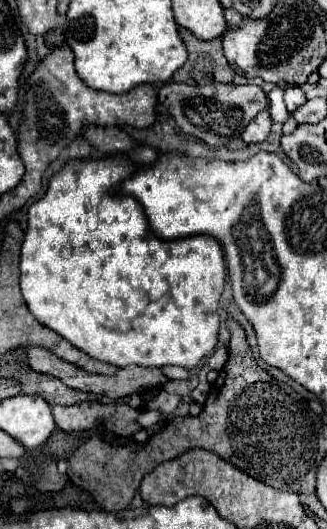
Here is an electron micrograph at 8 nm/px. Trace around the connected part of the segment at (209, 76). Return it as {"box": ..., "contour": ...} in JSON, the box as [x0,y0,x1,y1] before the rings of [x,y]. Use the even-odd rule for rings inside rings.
{"box":[173,27,235,85],"contour":[[[183,27],[179,29],[179,35],[189,51],[189,59],[179,71],[175,71],[173,75],[175,83],[199,85],[203,81],[211,81],[211,83],[231,83],[233,81],[235,71],[231,71],[223,55],[221,39],[201,41],[191,31],[185,31]]]}

